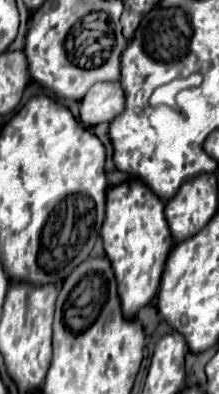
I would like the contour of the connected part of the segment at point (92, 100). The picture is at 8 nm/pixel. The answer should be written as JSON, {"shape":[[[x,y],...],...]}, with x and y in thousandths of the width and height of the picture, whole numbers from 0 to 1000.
{"shape":[[[457,206],[411,221],[365,256],[365,302],[384,317],[447,317],[511,307],[566,277],[566,226],[539,206]]]}

